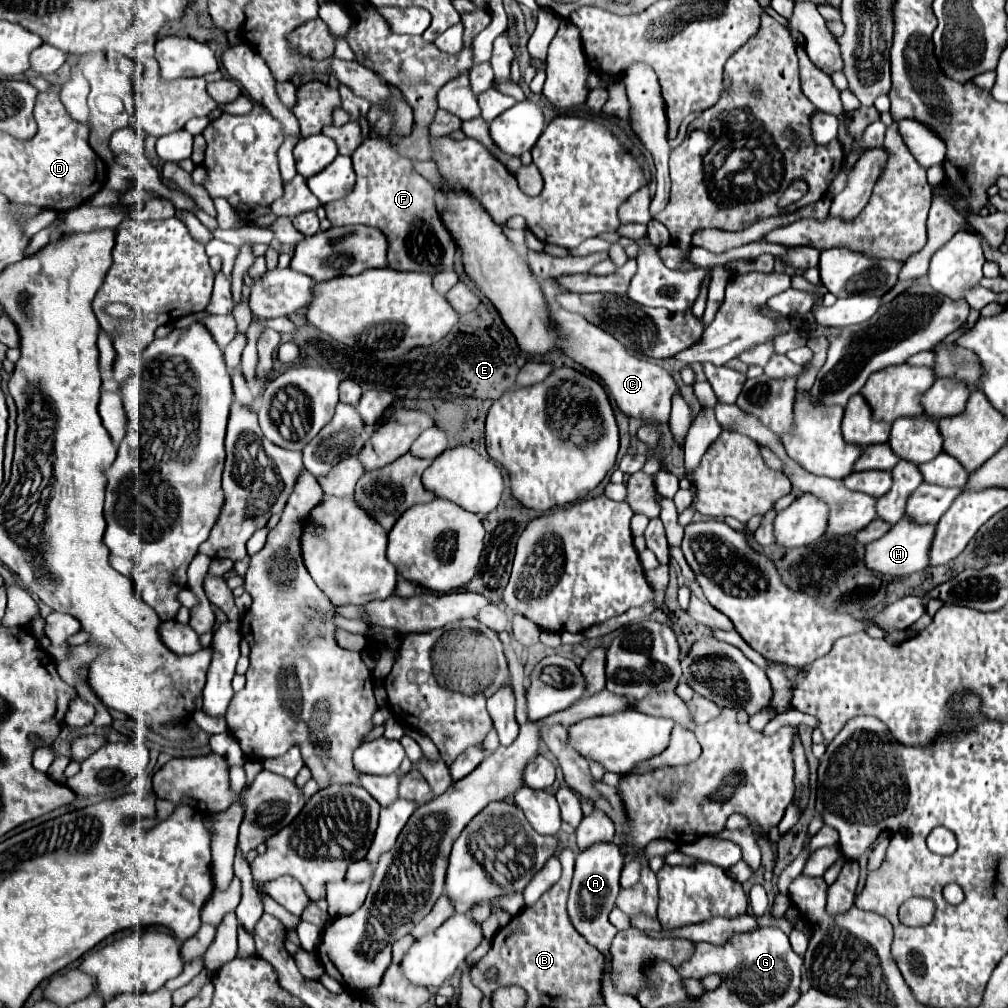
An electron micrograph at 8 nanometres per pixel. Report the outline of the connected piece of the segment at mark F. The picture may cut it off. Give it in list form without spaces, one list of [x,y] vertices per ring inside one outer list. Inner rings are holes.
[[[367,139],[353,155],[357,183],[343,199],[327,203],[325,213],[331,227],[369,225],[385,233],[389,241],[387,261],[395,271],[421,271],[435,275],[453,269],[455,243],[443,227],[435,209],[435,187],[421,177],[413,163],[393,151],[383,139]]]

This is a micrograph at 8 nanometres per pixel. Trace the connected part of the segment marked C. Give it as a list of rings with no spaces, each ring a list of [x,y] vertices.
[[[545,279],[543,293],[549,303],[551,319],[565,333],[565,341],[563,341],[565,355],[577,361],[579,365],[583,365],[585,369],[589,369],[591,373],[595,373],[603,381],[603,387],[607,389],[607,393],[615,399],[617,407],[627,417],[667,423],[669,413],[671,413],[671,397],[679,393],[675,379],[655,359],[640,352],[635,353],[635,351],[625,349],[617,339],[613,339],[613,335],[609,335],[607,331],[601,331],[601,327],[589,323],[583,315],[569,313],[563,307],[559,307],[555,301],[559,287],[553,279]]]

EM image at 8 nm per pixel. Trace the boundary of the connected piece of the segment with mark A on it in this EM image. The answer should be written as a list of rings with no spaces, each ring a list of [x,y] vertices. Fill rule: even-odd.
[[[597,843],[587,851],[581,851],[575,861],[575,875],[571,883],[571,893],[567,901],[567,911],[573,927],[601,953],[609,955],[609,945],[617,929],[609,923],[609,913],[615,907],[615,897],[621,889],[619,873],[625,865],[625,855],[615,843]]]

